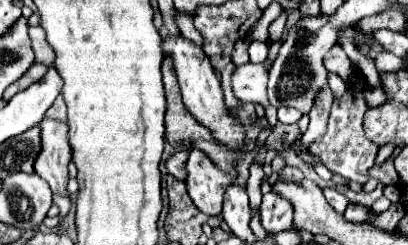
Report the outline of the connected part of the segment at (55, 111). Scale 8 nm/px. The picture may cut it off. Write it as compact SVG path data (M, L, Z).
M60 95L54 105L48 109L46 113L48 119L56 119L56 121L62 121L62 123L68 123L68 115L66 115L66 103L64 103L64 97Z

